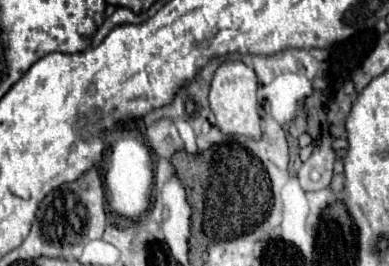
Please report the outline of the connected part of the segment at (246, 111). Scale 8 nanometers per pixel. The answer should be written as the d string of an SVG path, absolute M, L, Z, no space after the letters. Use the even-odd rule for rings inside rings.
M238 55L225 59L220 67L214 71L214 79L212 79L212 85L210 85L210 95L208 95L210 109L214 113L214 125L226 135L238 133L238 135L246 135L246 137L252 137L252 139L260 139L260 135L262 135L262 131L260 131L260 117L262 115L260 110L261 106L264 105L262 85L268 85L268 83L258 81L258 75L250 65L250 55Z

